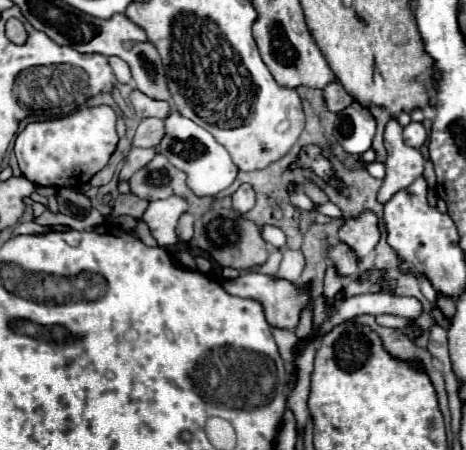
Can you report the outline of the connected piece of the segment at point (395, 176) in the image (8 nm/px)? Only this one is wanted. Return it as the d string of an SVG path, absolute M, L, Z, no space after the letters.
M392 117L384 129L386 147L386 177L378 191L378 201L386 203L396 191L408 187L424 171L424 157L418 149L408 147L402 141L402 127L396 117Z

